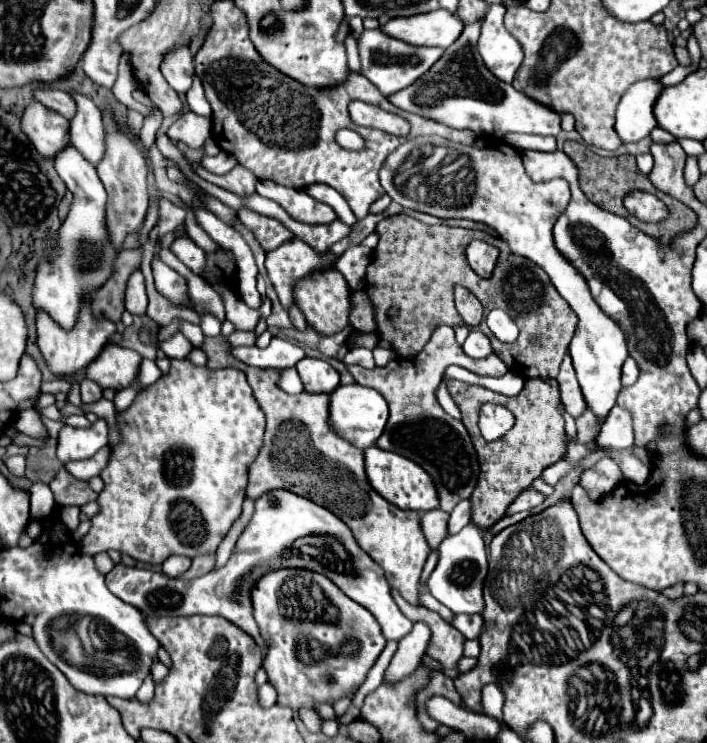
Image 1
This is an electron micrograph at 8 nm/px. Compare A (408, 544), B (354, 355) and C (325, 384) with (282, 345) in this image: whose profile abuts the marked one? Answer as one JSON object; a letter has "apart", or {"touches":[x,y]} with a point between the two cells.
{"A":{"touches":[251,364]},"B":"apart","C":{"touches":[300,360]}}

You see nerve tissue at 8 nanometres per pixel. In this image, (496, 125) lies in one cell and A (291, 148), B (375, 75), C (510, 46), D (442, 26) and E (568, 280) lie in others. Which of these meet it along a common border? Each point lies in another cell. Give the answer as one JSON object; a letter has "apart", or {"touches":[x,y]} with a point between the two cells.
{"A":{"touches":[430,118]},"B":{"touches":[417,78]},"C":{"touches":[484,61]},"D":{"touches":[456,39]},"E":{"touches":[491,136]}}

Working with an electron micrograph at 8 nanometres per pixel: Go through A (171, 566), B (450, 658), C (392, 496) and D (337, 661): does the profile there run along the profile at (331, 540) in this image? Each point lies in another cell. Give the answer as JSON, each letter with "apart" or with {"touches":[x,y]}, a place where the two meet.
{"A":{"touches":[168,575]},"B":{"touches":[399,607]},"C":"apart","D":{"touches":[324,576]}}

